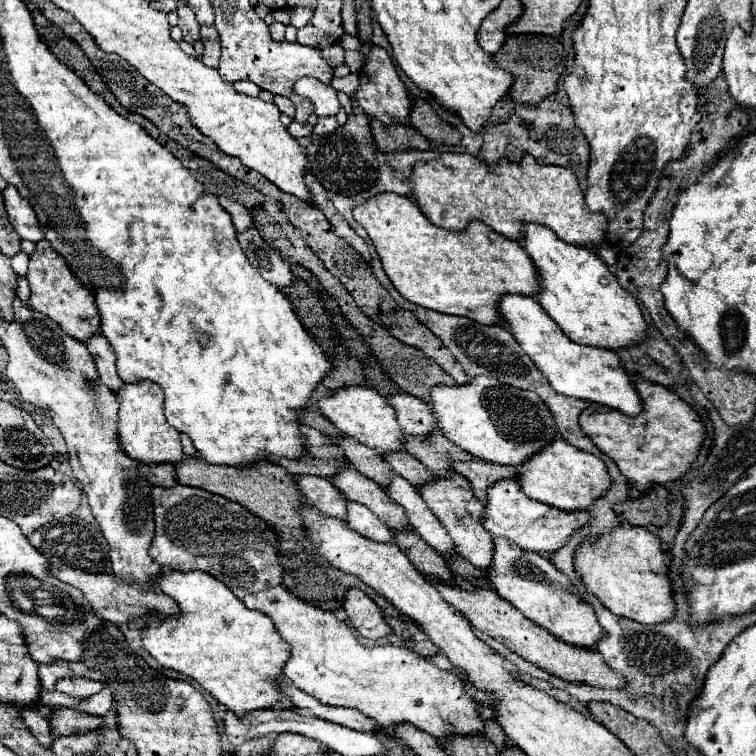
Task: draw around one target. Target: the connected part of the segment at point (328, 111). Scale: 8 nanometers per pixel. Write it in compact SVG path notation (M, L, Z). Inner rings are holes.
M301 78L295 84L295 92L313 102L317 116L335 116L341 108L341 102L335 98L335 90L315 78Z

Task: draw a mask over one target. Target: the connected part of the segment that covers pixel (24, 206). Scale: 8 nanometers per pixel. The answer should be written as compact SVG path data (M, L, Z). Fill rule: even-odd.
M7 186L3 192L3 200L5 200L5 208L7 208L7 216L9 222L13 224L15 232L23 238L23 240L31 240L31 242L39 242L45 238L43 228L39 226L37 214L31 208L31 204L27 200L21 198L21 194L15 190L15 186Z

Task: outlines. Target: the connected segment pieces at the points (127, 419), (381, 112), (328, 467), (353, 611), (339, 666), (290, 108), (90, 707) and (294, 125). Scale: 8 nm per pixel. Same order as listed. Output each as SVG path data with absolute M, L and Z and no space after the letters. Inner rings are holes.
M145 380L137 384L125 384L115 392L119 398L119 442L125 452L143 464L175 464L183 458L179 432L165 420L163 414L163 390Z
M373 46L367 64L361 70L361 86L355 92L353 100L369 116L369 120L375 118L375 120L383 122L385 126L387 124L391 126L393 122L409 124L409 112L411 112L411 96L409 96L409 90L403 84L403 80L399 78L391 56L381 46Z
M301 426L303 436L307 438L307 454L305 458L299 460L287 460L287 458L277 458L269 456L271 462L287 468L293 476L321 476L321 478L331 478L333 474L345 470L349 466L349 460L345 458L343 450L329 438L317 432L315 428Z
M351 588L347 592L345 612L347 612L353 628L365 638L377 640L377 638L387 638L393 634L393 630L387 624L379 606L361 590Z
M283 586L267 588L257 594L249 594L243 598L245 606L251 610L261 610L269 614L285 642L291 644L293 654L289 662L285 664L285 678L299 690L311 694L319 702L325 702L329 706L345 706L355 708L373 720L377 720L381 726L393 726L393 724L413 724L419 730L425 730L427 734L441 738L441 736L483 736L485 734L485 720L479 716L479 702L471 698L465 692L465 682L447 670L439 670L429 660L417 656L415 652L407 648L399 648L393 644L367 648L363 646L353 630L335 618L333 612L325 612L321 608L309 606L303 600L297 600L293 594L289 594Z
M275 96L275 98L273 98L273 102L275 102L275 106L277 106L277 108L279 108L283 114L294 118L296 108L289 98L285 98L285 96Z
M103 688L101 692L85 698L75 710L87 712L87 714L95 714L95 716L103 716L103 714L107 714L107 712L113 708L113 702L115 702L115 700L113 700L111 690Z
M291 122L291 126L289 126L289 132L293 134L293 138L301 138L301 136L309 136L311 132L313 132L313 126L311 124L301 124L301 122Z

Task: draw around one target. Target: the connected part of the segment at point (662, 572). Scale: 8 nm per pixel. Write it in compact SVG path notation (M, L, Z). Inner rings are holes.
M623 524L593 544L583 544L575 554L583 584L599 602L617 616L641 624L669 622L675 616L675 594L669 580L671 556L661 548L661 538L647 528Z

